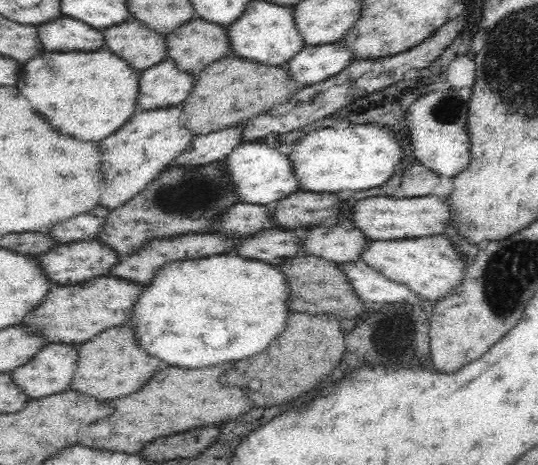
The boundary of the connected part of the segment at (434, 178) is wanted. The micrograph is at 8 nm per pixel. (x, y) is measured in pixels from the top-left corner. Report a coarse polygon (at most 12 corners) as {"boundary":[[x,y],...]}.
{"boundary":[[423,164],[403,172],[403,198],[430,196],[440,176]]}

